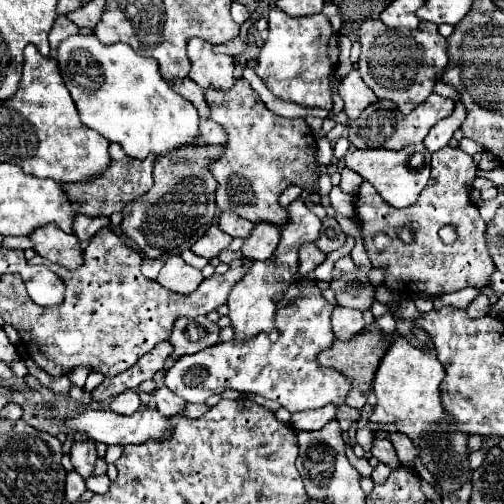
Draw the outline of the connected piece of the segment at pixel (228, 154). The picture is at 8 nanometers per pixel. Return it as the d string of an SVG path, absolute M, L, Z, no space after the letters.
M237 78L229 90L209 86L205 90L205 102L211 112L209 118L227 132L225 152L209 164L217 180L219 210L235 212L253 224L265 220L283 226L287 222L287 210L279 206L279 194L291 184L313 192L317 178L327 174L327 166L317 162L317 144L311 128L303 118L273 114L245 78Z

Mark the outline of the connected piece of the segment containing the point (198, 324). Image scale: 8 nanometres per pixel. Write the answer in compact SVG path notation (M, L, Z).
M197 316L197 318L179 318L173 326L173 334L171 334L171 342L173 342L173 354L171 358L177 360L185 354L195 354L199 350L205 350L209 346L215 346L219 342L219 334L221 328L207 320L205 316Z

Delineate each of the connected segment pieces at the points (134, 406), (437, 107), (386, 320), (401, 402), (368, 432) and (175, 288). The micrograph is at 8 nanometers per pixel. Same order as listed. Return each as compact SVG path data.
M127 390L127 392L119 394L119 396L115 396L115 398L111 400L111 404L109 404L109 408L111 408L113 412L125 414L125 416L135 414L135 412L139 410L139 406L141 406L141 402L139 402L137 390Z
M431 94L423 104L419 104L413 112L403 114L395 102L391 100L379 100L377 104L371 104L369 108L363 110L361 118L357 120L357 126L349 126L351 130L345 130L345 136L349 138L349 142L359 148L359 150L367 150L367 148L387 148L387 150L401 150L409 144L419 144L425 140L425 136L429 134L429 130L443 118L451 116L455 110L455 102L451 98L443 98L439 94Z
M387 312L387 314L381 316L381 318L377 318L377 324L379 324L383 336L391 336L393 332L397 332L397 328L395 328L395 320L393 320L391 312Z
M397 336L387 348L385 356L379 362L375 372L375 394L377 406L371 414L371 422L393 424L399 432L407 434L415 448L419 448L419 458L425 462L429 472L437 478L441 494L451 494L451 490L459 490L463 482L471 480L471 470L467 464L467 434L455 430L451 426L451 416L443 412L439 398L439 384L445 378L443 364L439 362L435 350L417 348L405 336Z
M361 418L361 420L357 422L357 436L355 436L355 440L357 440L357 444L359 444L365 452L369 452L371 442L373 442L373 430L369 428L369 422L367 422L365 418Z
M169 256L157 276L157 282L171 292L191 294L203 282L203 274L189 266L181 256Z

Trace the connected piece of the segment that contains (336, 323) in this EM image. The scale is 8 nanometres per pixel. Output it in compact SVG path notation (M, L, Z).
M335 306L333 314L331 314L331 324L333 324L333 332L339 340L349 340L351 336L359 334L359 330L365 328L361 310L345 308L345 306Z

